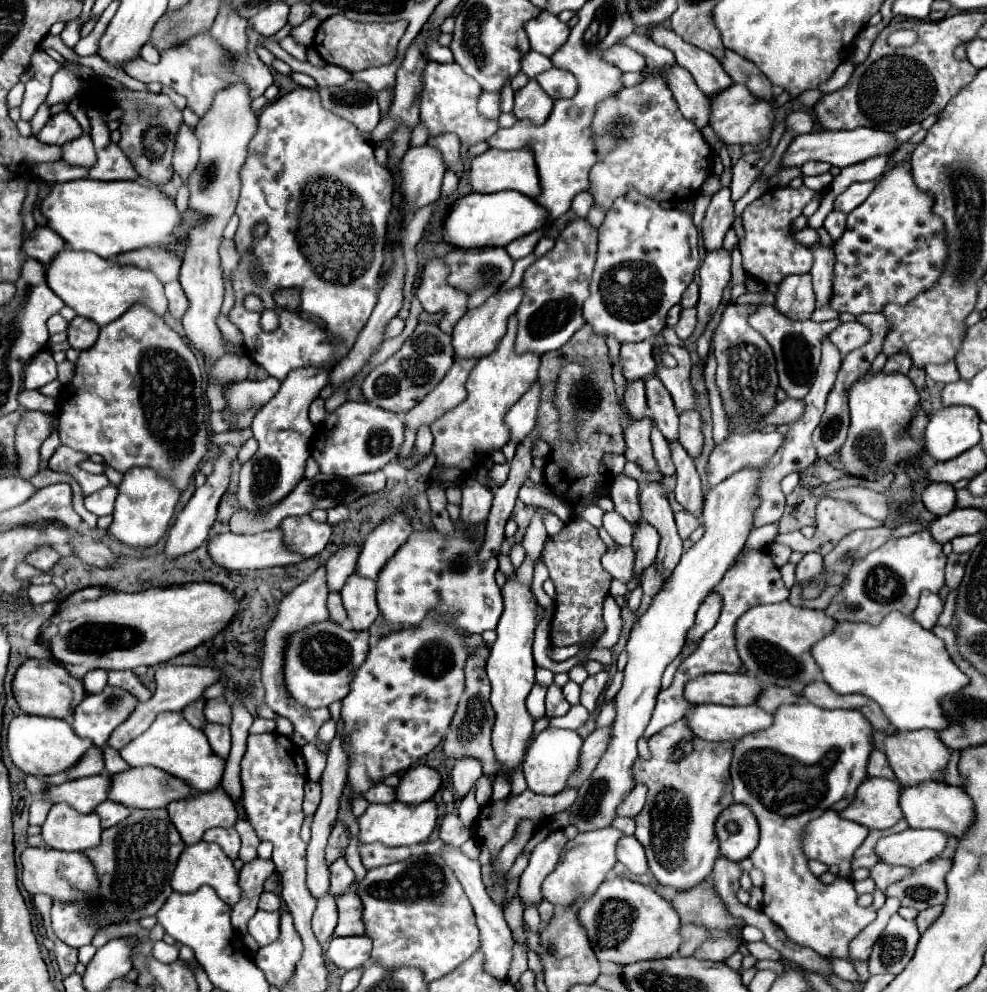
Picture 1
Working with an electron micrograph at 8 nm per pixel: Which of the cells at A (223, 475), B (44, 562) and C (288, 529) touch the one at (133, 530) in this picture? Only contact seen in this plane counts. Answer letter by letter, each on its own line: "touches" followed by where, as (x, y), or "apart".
A: touches (167, 530)
B: apart
C: apart

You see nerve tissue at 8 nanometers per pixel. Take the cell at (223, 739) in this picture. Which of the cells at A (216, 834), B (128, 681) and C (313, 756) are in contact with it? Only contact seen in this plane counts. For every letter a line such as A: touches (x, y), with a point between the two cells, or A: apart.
A: apart
B: apart
C: apart

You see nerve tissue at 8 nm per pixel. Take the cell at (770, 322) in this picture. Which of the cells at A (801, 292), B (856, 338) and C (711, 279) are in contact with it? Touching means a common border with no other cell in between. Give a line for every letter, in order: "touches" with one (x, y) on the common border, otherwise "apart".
A: touches (787, 316)
B: touches (832, 329)
C: apart

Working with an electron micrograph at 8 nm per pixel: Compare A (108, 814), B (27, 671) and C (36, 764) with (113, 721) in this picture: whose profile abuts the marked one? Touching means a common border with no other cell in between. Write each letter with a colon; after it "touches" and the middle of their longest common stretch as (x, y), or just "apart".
A: apart
B: touches (76, 707)
C: touches (79, 735)

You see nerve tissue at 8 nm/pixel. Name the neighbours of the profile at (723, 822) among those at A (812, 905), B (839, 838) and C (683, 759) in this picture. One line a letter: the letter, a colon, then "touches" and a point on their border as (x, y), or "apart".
A: touches (757, 823)
B: apart
C: touches (715, 833)

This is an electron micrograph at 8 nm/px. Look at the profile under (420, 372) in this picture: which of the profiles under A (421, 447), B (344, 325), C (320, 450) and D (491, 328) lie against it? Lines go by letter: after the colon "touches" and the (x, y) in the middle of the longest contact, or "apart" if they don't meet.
A: apart
B: apart
C: touches (383, 408)
D: touches (452, 346)

